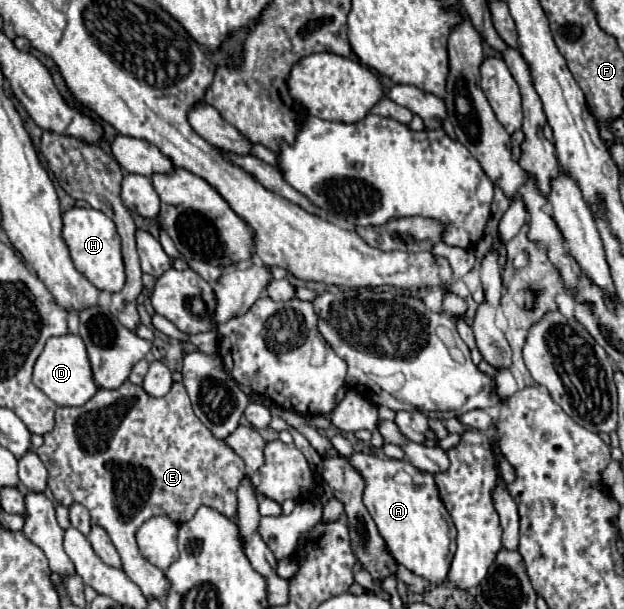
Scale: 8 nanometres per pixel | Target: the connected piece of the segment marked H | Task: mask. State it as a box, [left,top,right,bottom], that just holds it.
[63,208,125,292]

